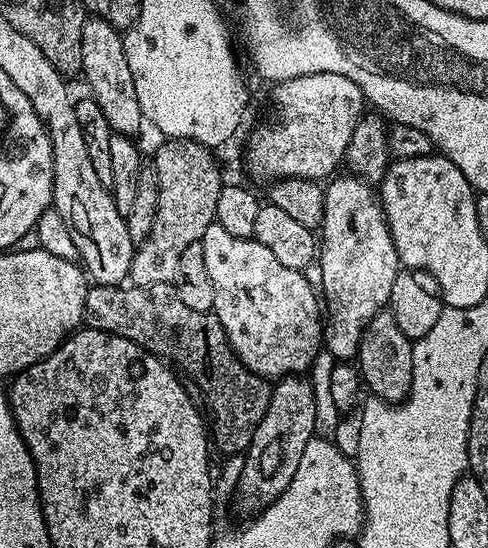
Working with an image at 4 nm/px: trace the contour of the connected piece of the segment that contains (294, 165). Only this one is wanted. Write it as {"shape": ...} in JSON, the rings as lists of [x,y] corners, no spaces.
{"shape":[[[322,72],[321,74],[309,74],[308,76],[298,76],[292,80],[284,80],[276,83],[275,88],[275,124],[263,124],[260,128],[255,128],[251,132],[251,137],[247,140],[247,168],[255,176],[260,176],[266,182],[274,182],[284,180],[285,178],[305,178],[306,180],[326,181],[328,178],[336,175],[338,164],[344,163],[347,147],[349,146],[349,138],[353,138],[353,126],[357,126],[359,117],[364,115],[365,101],[361,90],[355,82],[349,82],[349,78],[341,78],[341,74],[329,74]]]}

